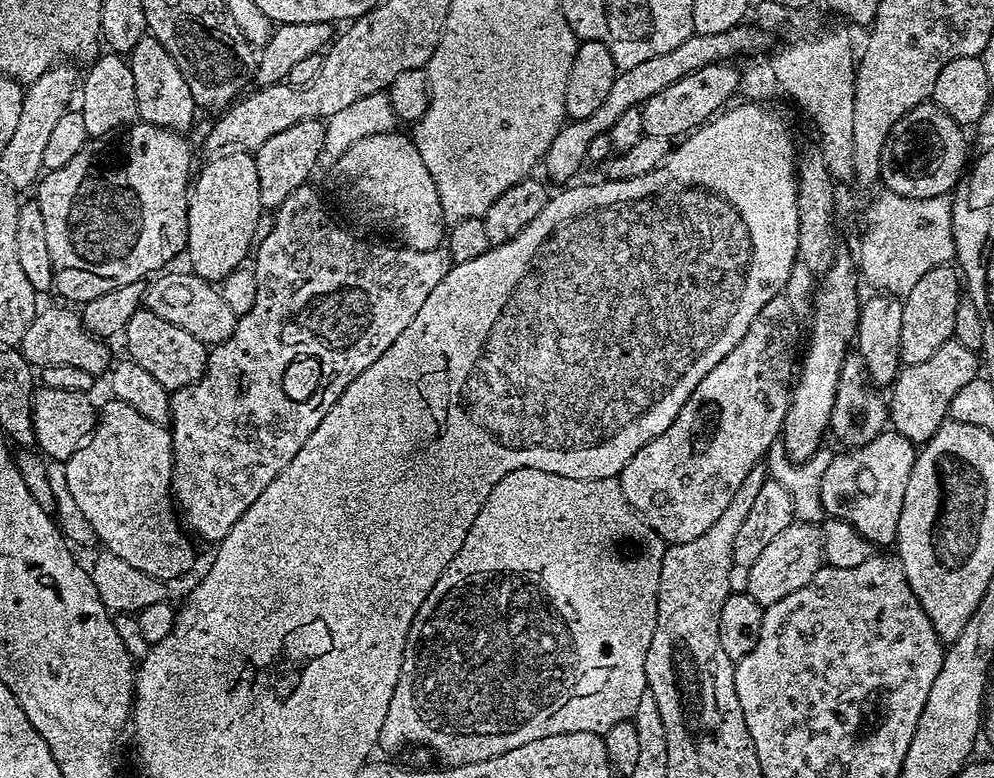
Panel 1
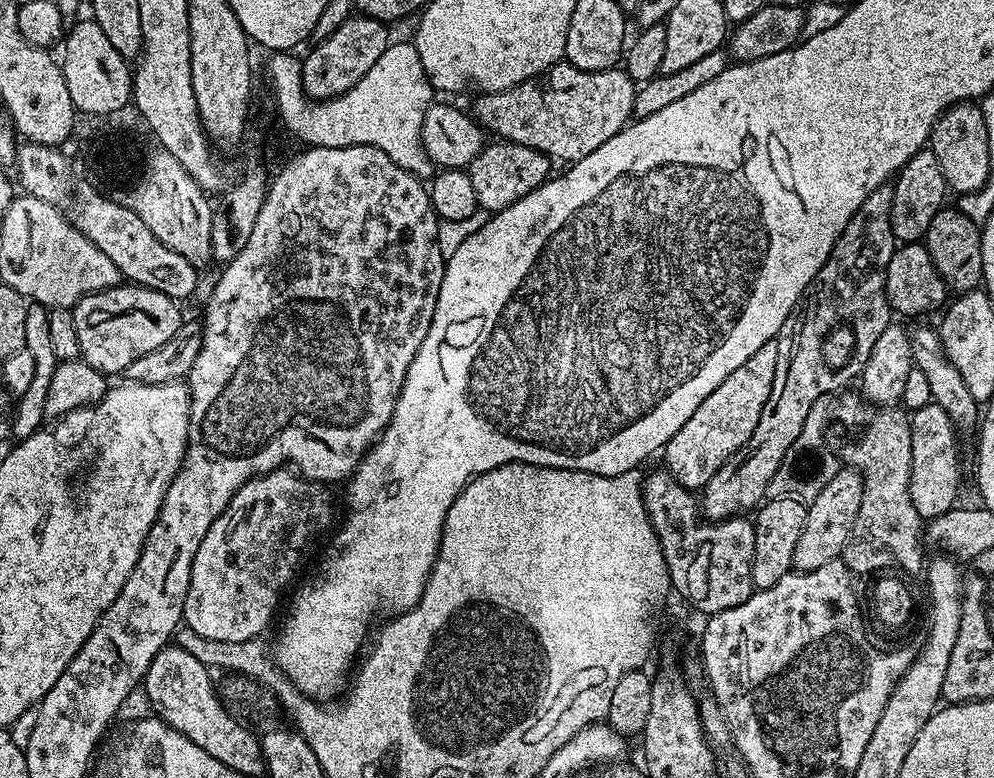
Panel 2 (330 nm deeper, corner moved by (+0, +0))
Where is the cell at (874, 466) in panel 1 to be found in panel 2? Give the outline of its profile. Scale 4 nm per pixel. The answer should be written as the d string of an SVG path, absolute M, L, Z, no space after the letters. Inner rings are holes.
M935 402L911 413L910 446L910 498L918 510L921 521L927 522L957 507L956 495L960 492L960 440L958 429L950 414Z

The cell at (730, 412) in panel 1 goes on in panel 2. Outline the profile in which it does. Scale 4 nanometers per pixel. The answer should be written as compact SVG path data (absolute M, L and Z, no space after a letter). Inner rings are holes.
M768 340L702 401L698 410L686 418L686 426L664 445L663 467L683 488L704 489L710 478L748 441L750 434L754 434L754 426L762 418L762 406L770 398L774 370L778 370L778 346L775 340Z

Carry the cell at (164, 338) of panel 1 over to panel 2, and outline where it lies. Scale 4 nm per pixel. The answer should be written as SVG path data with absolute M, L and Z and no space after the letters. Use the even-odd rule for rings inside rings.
M131 282L84 296L72 308L80 355L94 370L105 374L123 373L134 358L142 358L142 354L158 350L162 342L170 342L182 323L180 308L181 305L166 294Z

